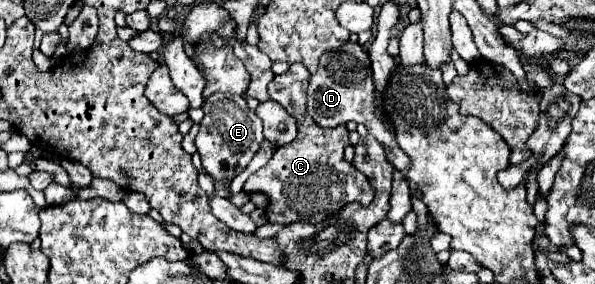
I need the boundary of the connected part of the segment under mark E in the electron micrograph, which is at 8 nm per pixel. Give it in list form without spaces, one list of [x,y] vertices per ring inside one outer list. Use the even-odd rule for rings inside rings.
[[[221,93],[211,95],[203,105],[203,111],[205,117],[199,123],[199,133],[195,137],[195,147],[201,155],[203,169],[215,181],[231,183],[233,177],[239,175],[249,165],[253,155],[259,151],[259,145],[263,141],[261,119],[247,107],[245,99]]]

